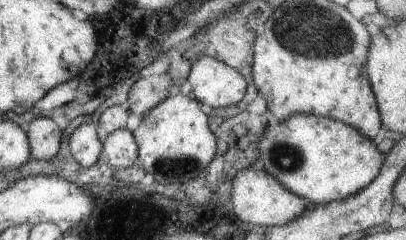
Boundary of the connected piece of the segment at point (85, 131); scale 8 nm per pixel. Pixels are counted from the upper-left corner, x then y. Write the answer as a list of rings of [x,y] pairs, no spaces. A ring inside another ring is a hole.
[[[97,123],[93,126],[78,126],[69,137],[69,148],[81,166],[91,166],[101,156],[102,144],[97,137]]]

